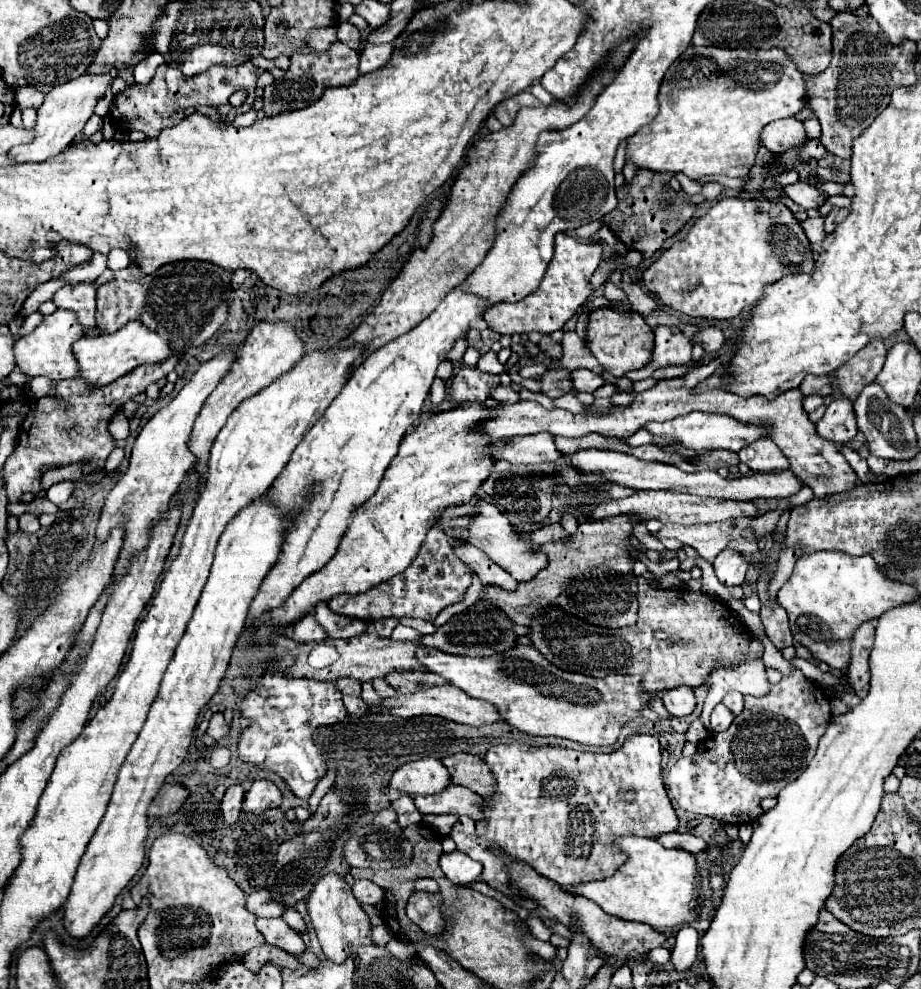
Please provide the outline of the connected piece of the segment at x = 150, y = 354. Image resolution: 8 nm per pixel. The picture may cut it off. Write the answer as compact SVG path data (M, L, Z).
M139 321L127 323L123 329L111 335L97 335L97 337L81 337L77 343L73 343L73 353L79 363L79 377L89 387L105 387L119 379L121 375L129 373L137 365L143 363L157 363L171 355L169 343L161 339L157 333L143 327Z

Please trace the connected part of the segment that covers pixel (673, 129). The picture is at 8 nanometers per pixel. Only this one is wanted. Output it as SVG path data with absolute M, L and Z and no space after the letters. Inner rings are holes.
M691 45L667 69L667 85L661 85L659 105L653 123L627 139L627 161L637 169L649 169L655 173L681 171L689 179L701 179L705 175L745 177L755 161L761 129L775 119L793 117L807 105L807 99L803 75L777 47L767 51L747 51Z

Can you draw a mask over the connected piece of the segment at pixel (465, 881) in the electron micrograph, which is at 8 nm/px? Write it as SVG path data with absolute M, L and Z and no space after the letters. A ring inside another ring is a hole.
M453 851L453 853L443 853L441 855L441 871L445 873L445 877L457 885L471 885L481 877L481 863L471 859L469 855L461 853L461 851Z

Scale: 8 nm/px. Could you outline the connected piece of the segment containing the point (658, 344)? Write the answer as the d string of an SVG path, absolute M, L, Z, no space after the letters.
M655 327L653 333L655 349L651 367L645 369L647 373L665 365L693 365L691 341L677 327Z

